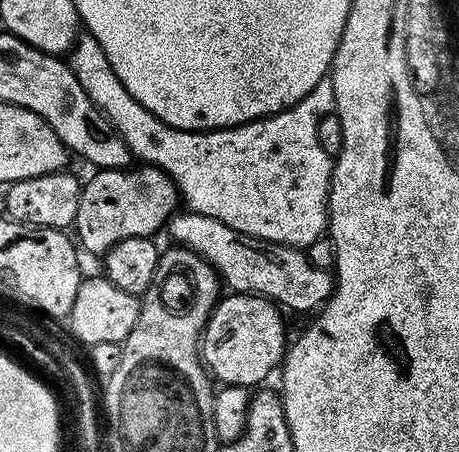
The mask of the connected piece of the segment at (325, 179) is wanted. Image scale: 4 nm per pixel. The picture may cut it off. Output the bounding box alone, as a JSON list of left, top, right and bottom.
[67,31,335,250]

